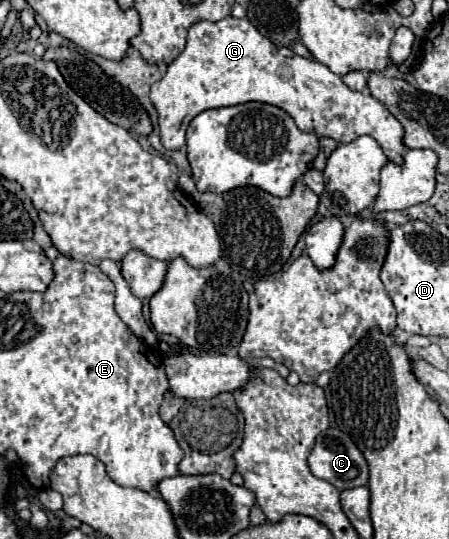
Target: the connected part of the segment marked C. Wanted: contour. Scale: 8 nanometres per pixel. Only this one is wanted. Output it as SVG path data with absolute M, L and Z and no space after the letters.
M327 429L327 431L323 431L317 437L315 447L313 447L313 451L311 451L307 461L309 461L311 473L317 479L329 481L339 491L361 487L361 485L367 485L367 481L369 481L369 469L367 469L367 461L363 457L363 453L357 449L357 445L351 441L351 437L347 433L343 433L341 429Z

